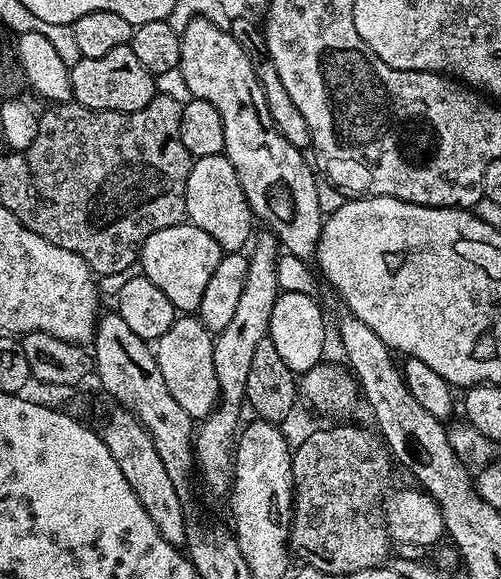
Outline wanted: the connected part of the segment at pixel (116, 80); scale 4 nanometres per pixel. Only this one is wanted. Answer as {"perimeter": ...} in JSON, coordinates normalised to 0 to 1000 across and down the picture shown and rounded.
{"perimeter":[[[259,76],[234,79],[234,86],[218,86],[204,100],[158,102],[140,119],[140,131],[148,178],[196,193],[271,193],[313,164],[311,133],[281,114]]]}

